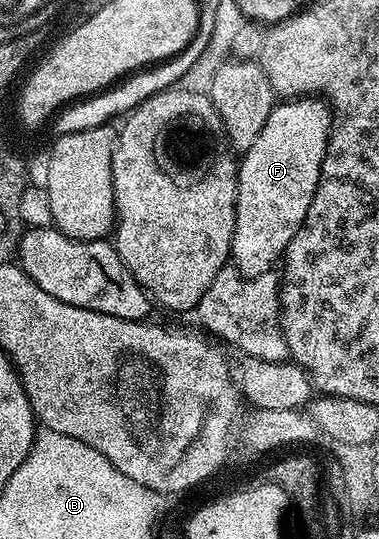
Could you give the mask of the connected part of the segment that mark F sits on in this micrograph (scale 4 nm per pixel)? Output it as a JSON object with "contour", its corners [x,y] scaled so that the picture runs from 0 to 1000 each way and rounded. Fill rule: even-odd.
{"contour":[[[807,176],[744,186],[723,193],[715,213],[704,213],[704,228],[694,228],[683,258],[673,258],[673,265],[644,278],[625,308],[620,421],[615,447],[604,455],[612,497],[628,499],[644,514],[681,514],[712,505],[723,497],[720,490],[744,482],[752,460],[789,429],[847,328],[847,302],[858,293],[871,223],[873,204],[844,178]]]}

